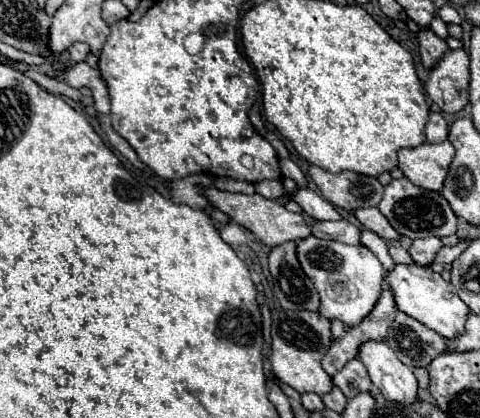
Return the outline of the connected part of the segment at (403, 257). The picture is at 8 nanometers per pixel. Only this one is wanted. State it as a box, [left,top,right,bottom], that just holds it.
[389,243,411,265]

